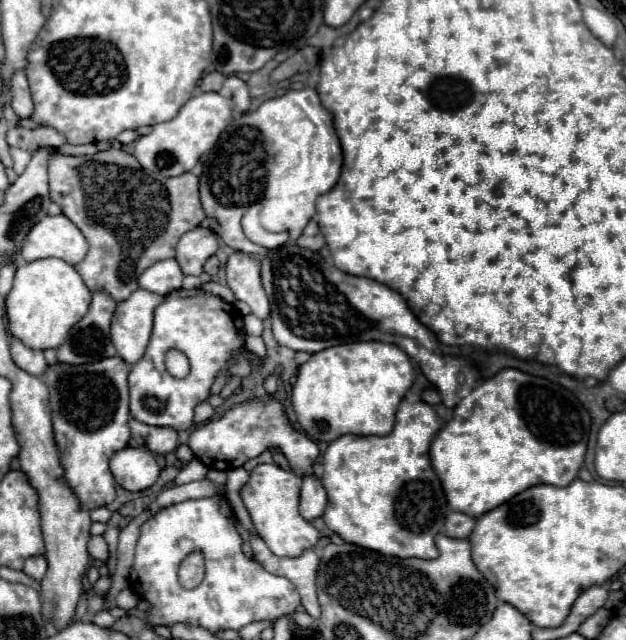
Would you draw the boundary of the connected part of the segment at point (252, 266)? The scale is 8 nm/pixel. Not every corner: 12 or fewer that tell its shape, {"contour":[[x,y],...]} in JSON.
{"contour":[[235,251],[225,277],[253,315],[269,315],[257,259]]}

